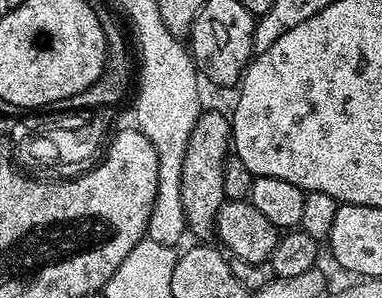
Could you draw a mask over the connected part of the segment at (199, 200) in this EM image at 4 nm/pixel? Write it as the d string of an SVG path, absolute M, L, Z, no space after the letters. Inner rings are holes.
M206 109L199 116L195 128L191 128L191 138L187 140L187 156L183 156L183 212L190 231L198 234L198 239L214 233L215 219L219 208L226 202L223 190L225 163L231 154L233 127L228 113Z

